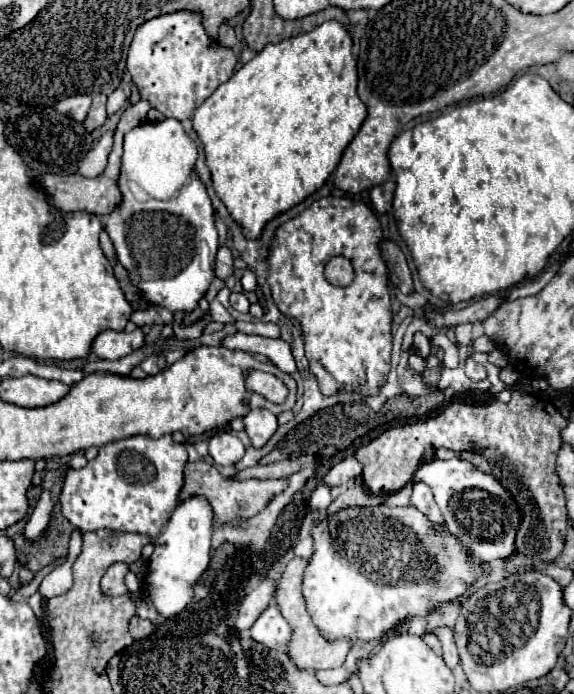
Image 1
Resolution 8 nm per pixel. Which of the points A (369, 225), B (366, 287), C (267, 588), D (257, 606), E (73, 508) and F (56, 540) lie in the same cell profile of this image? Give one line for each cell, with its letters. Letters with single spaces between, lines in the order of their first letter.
A B
C D
E
F

